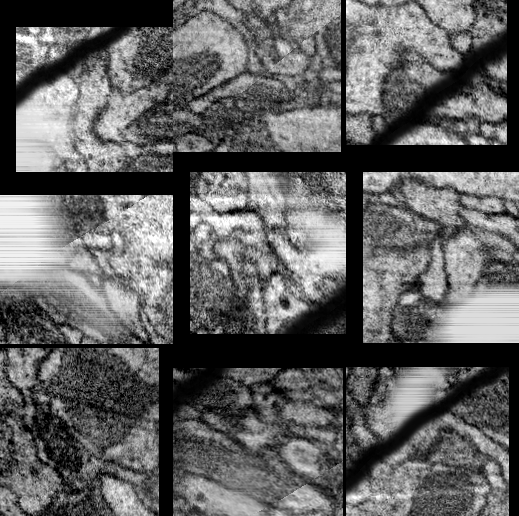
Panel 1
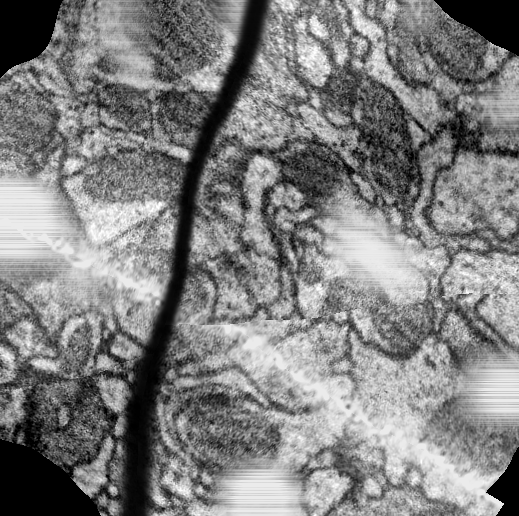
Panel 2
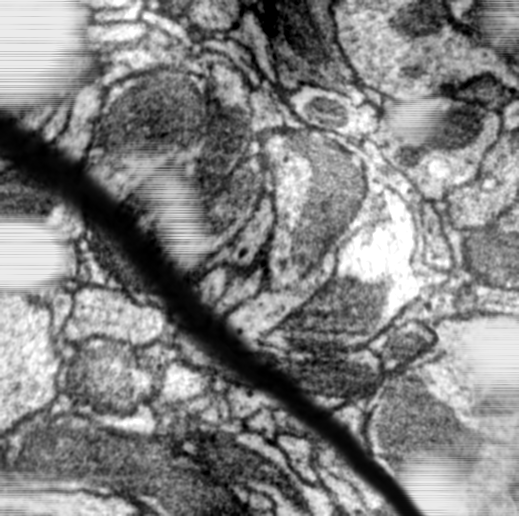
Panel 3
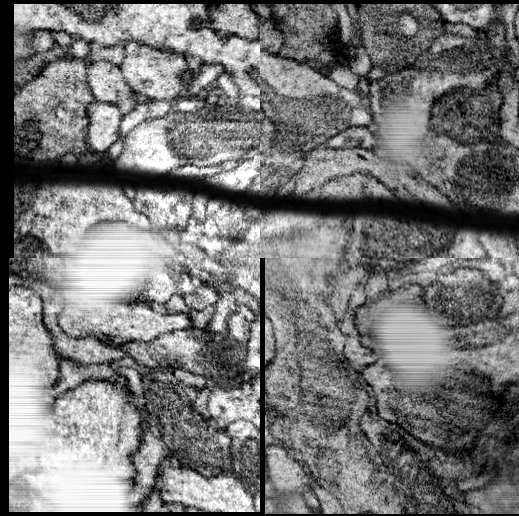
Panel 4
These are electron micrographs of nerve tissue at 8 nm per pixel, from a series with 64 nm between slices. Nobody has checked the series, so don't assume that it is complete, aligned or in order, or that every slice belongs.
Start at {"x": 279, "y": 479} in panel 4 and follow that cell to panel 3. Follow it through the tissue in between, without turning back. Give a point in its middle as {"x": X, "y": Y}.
{"x": 300, "y": 452}

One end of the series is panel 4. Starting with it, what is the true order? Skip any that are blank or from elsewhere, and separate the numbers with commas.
4, 2, 1, 3

